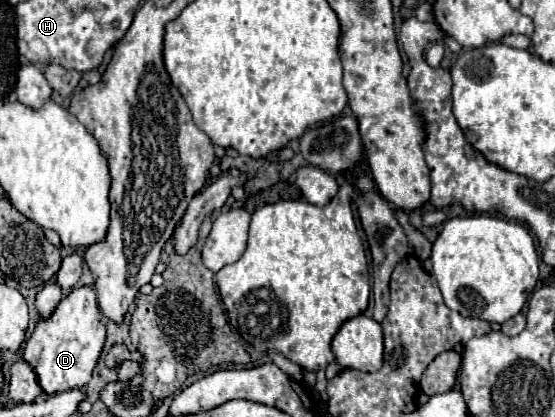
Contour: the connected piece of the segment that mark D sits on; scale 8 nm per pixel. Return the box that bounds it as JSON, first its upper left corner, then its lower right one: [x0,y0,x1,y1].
[24,288,106,396]

